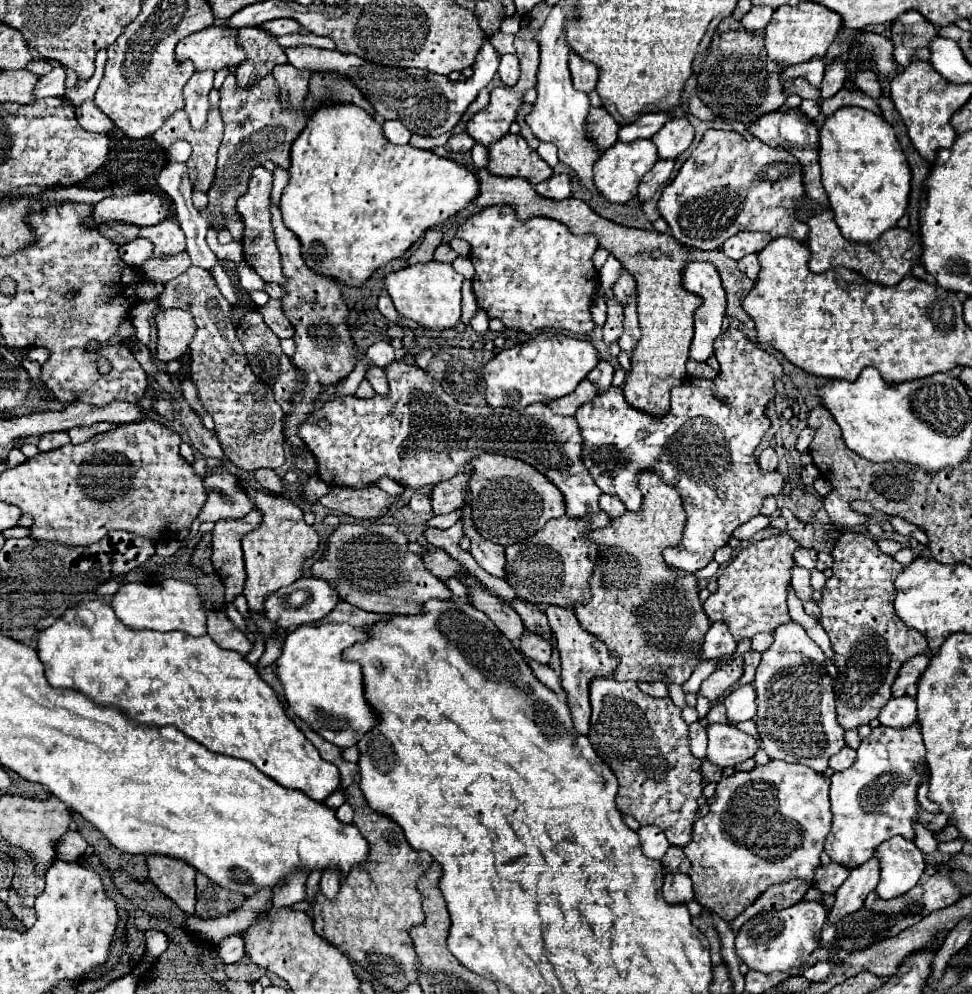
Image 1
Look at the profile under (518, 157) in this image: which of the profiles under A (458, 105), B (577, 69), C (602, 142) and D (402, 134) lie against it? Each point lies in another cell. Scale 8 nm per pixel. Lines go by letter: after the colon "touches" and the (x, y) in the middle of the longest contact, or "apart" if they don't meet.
A: apart
B: apart
C: apart
D: apart

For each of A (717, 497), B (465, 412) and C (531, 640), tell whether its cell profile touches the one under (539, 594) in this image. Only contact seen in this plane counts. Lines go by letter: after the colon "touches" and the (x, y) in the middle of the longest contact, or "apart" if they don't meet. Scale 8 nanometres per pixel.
A: apart
B: touches (581, 516)
C: apart

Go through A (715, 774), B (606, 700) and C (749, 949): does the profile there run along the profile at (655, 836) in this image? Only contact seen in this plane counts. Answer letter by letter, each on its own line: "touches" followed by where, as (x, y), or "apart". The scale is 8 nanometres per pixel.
A: apart
B: touches (661, 829)
C: apart

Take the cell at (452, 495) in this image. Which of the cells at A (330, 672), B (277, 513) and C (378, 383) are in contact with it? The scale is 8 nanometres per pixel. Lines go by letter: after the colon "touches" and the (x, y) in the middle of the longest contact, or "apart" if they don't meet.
A: apart
B: apart
C: apart

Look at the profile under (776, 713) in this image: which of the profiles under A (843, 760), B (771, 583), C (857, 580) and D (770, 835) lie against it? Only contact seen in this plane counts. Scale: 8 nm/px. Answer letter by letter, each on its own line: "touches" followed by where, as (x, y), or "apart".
A: touches (835, 754)
B: touches (781, 624)
C: touches (835, 708)
D: touches (797, 763)

